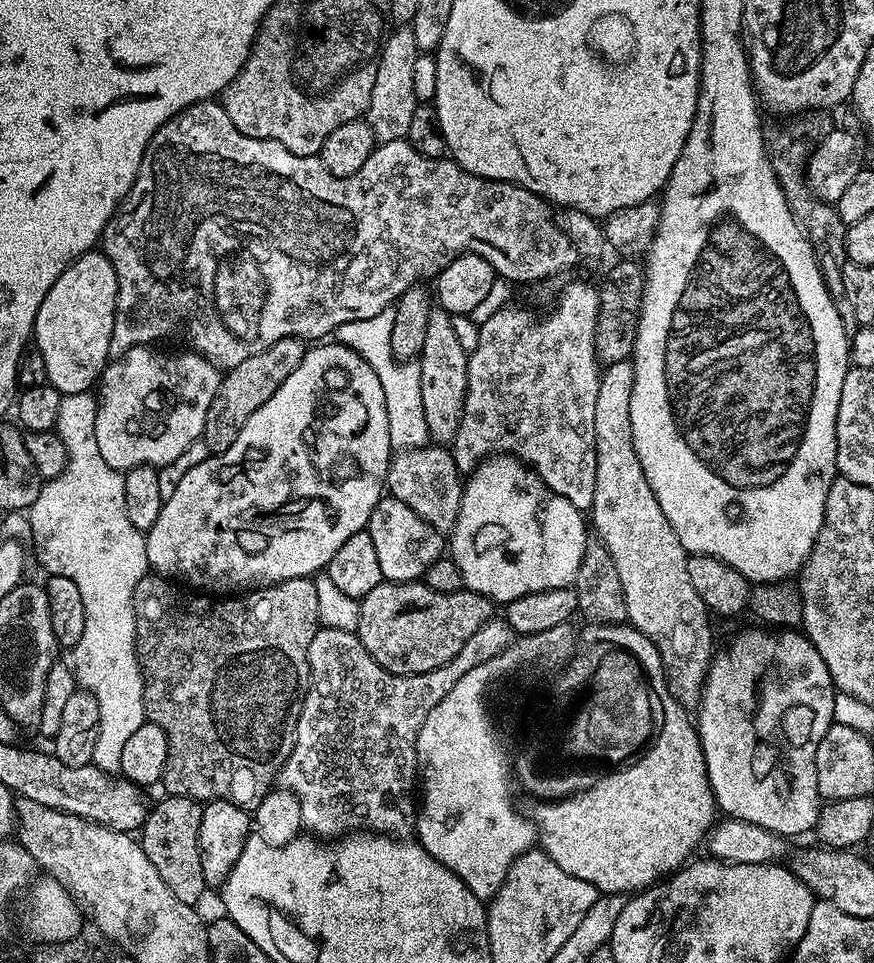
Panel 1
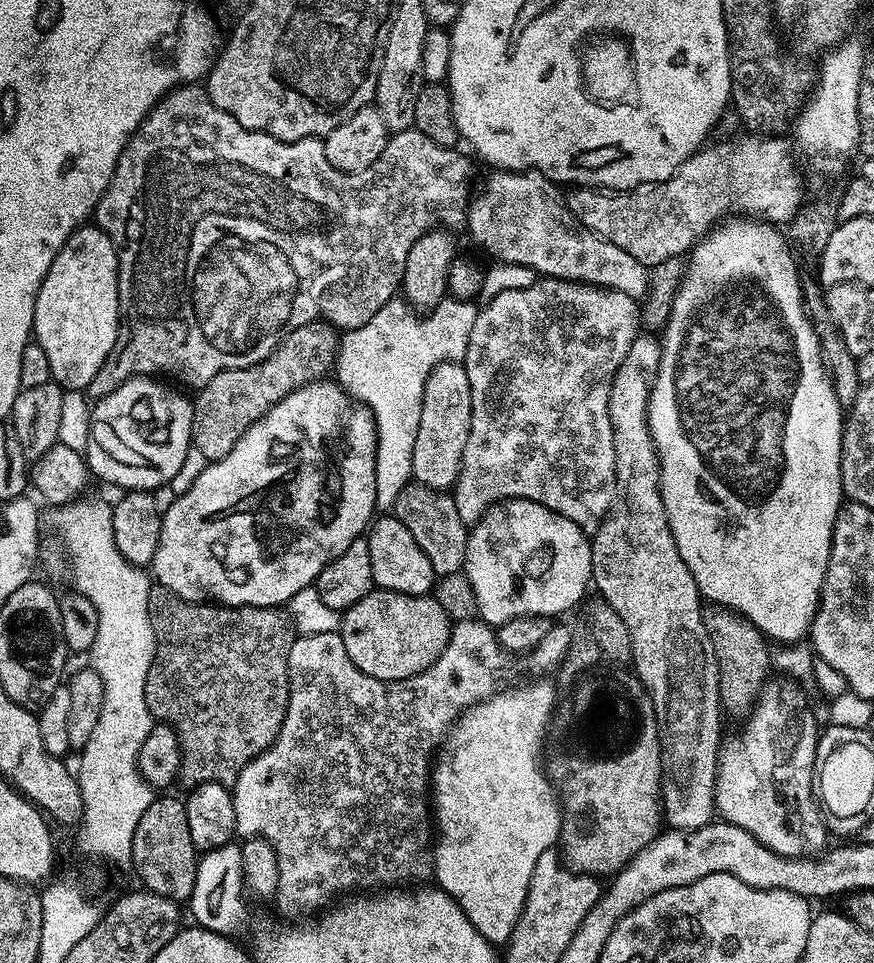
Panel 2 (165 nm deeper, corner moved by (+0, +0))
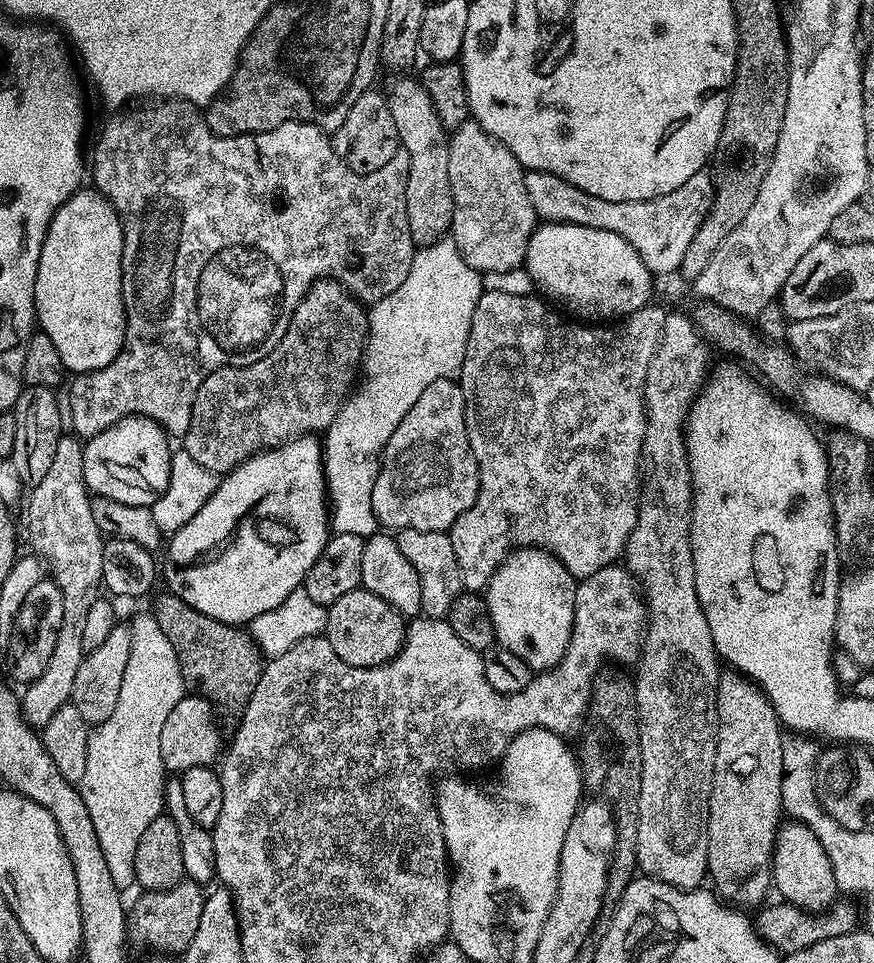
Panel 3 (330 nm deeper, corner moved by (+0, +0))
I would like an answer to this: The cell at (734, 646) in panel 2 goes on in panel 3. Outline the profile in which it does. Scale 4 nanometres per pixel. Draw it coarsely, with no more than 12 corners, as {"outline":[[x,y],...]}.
{"outline":[[760,685],[716,687],[708,876],[763,905],[784,738]]}

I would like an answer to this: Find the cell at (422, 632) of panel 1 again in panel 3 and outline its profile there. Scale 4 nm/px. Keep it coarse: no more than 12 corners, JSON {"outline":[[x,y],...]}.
{"outline":[[362,586],[327,605],[324,635],[346,666],[404,645],[405,617]]}

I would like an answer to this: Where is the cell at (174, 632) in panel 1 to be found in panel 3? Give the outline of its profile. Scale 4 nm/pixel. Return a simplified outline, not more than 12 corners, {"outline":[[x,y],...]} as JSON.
{"outline":[[171,594],[154,615],[180,673],[243,713],[266,663],[251,631]]}

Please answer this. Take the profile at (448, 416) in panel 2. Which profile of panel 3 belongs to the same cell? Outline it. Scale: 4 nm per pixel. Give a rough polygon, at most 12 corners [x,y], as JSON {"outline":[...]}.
{"outline":[[456,380],[430,382],[390,434],[381,529],[448,532],[480,467]]}

